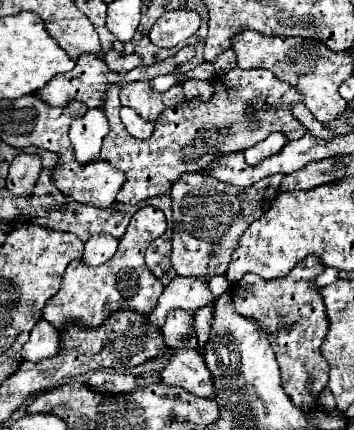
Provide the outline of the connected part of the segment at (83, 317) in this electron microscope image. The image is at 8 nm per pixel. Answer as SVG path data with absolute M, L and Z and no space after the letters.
M152 206L140 208L132 216L128 230L118 244L118 252L112 256L112 260L108 260L106 264L98 268L90 268L82 264L80 260L74 260L72 264L68 264L58 294L52 296L48 304L44 306L44 320L54 324L56 328L60 328L64 322L80 322L86 326L98 326L112 312L122 310L122 308L134 310L138 314L150 314L156 308L164 286L148 270L144 262L144 252L150 246L150 242L160 238L164 232L166 232L164 212Z

